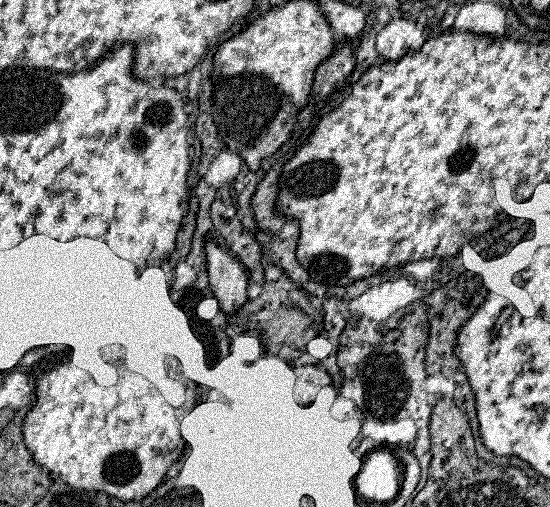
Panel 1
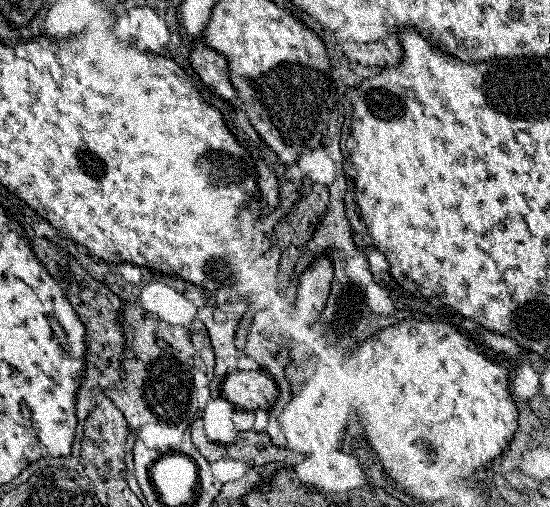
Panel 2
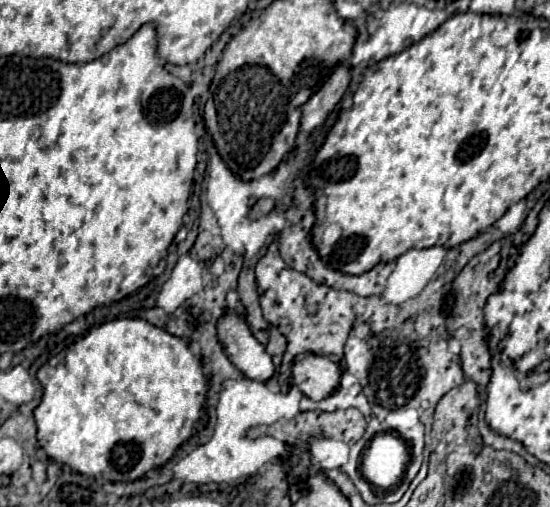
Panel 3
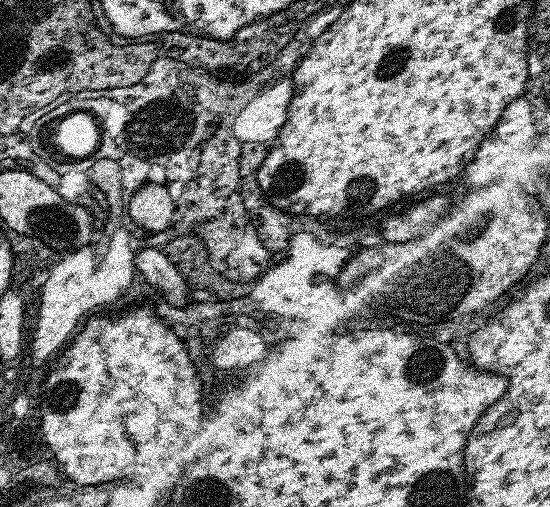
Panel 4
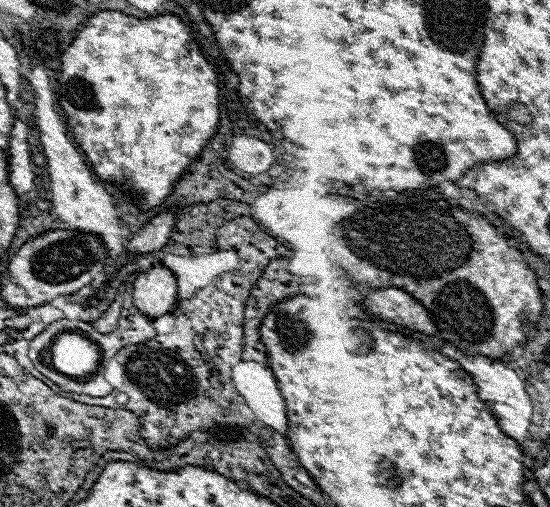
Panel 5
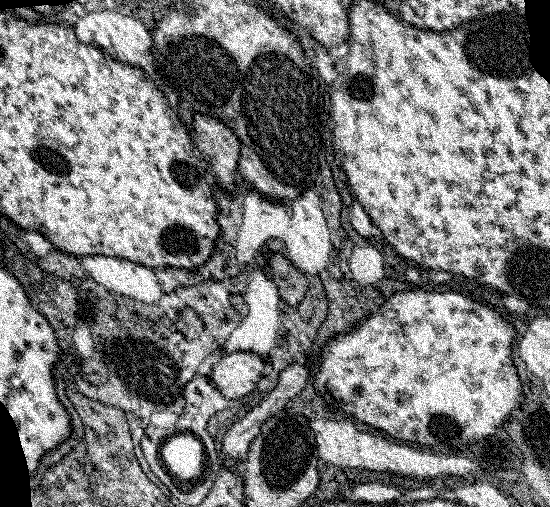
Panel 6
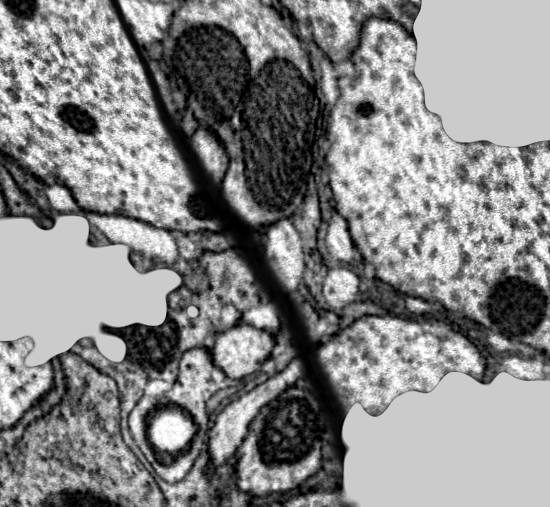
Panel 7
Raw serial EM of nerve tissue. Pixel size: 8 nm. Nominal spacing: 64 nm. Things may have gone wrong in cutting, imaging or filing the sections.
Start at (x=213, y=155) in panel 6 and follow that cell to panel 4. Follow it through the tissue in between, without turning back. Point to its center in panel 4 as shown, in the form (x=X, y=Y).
(x=415, y=221)

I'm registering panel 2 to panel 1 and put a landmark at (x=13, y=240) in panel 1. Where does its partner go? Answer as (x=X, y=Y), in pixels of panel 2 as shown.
(x=530, y=232)

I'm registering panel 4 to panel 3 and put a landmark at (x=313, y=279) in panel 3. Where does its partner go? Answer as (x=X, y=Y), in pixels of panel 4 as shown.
(x=247, y=218)

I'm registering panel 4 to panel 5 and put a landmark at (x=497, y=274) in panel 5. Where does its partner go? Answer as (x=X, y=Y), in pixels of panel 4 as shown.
(x=502, y=253)

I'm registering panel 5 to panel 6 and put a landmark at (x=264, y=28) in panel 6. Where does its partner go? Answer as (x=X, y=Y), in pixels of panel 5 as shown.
(x=501, y=249)

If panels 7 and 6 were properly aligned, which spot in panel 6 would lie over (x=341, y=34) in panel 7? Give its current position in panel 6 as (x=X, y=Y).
(x=328, y=15)

